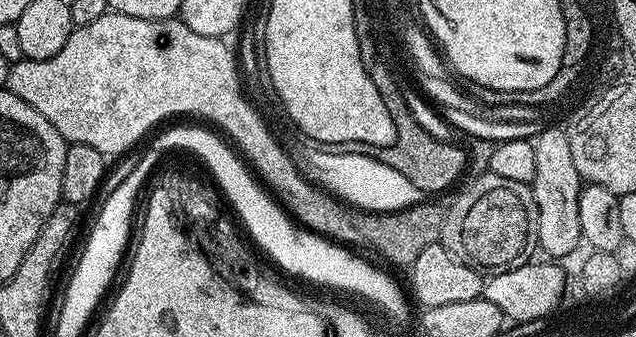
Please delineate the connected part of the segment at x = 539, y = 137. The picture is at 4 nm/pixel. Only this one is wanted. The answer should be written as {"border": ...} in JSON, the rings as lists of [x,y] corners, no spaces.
{"border":[[[556,125],[556,127],[544,126],[542,130],[531,139],[531,144],[533,145],[533,153],[535,154],[537,173],[533,173],[533,181],[530,183],[531,192],[533,197],[537,201],[537,237],[539,238],[537,247],[541,252],[544,251],[544,256],[550,257],[555,261],[563,261],[566,255],[571,255],[574,253],[578,247],[581,247],[581,240],[583,234],[581,233],[581,217],[577,217],[577,205],[579,204],[579,192],[581,190],[581,180],[579,174],[577,173],[577,165],[573,165],[573,152],[569,149],[569,140],[563,132],[562,126]]]}

